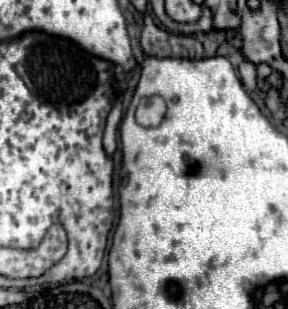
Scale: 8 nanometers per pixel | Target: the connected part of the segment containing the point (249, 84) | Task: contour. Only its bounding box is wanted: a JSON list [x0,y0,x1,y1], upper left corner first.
[240,62,256,90]

